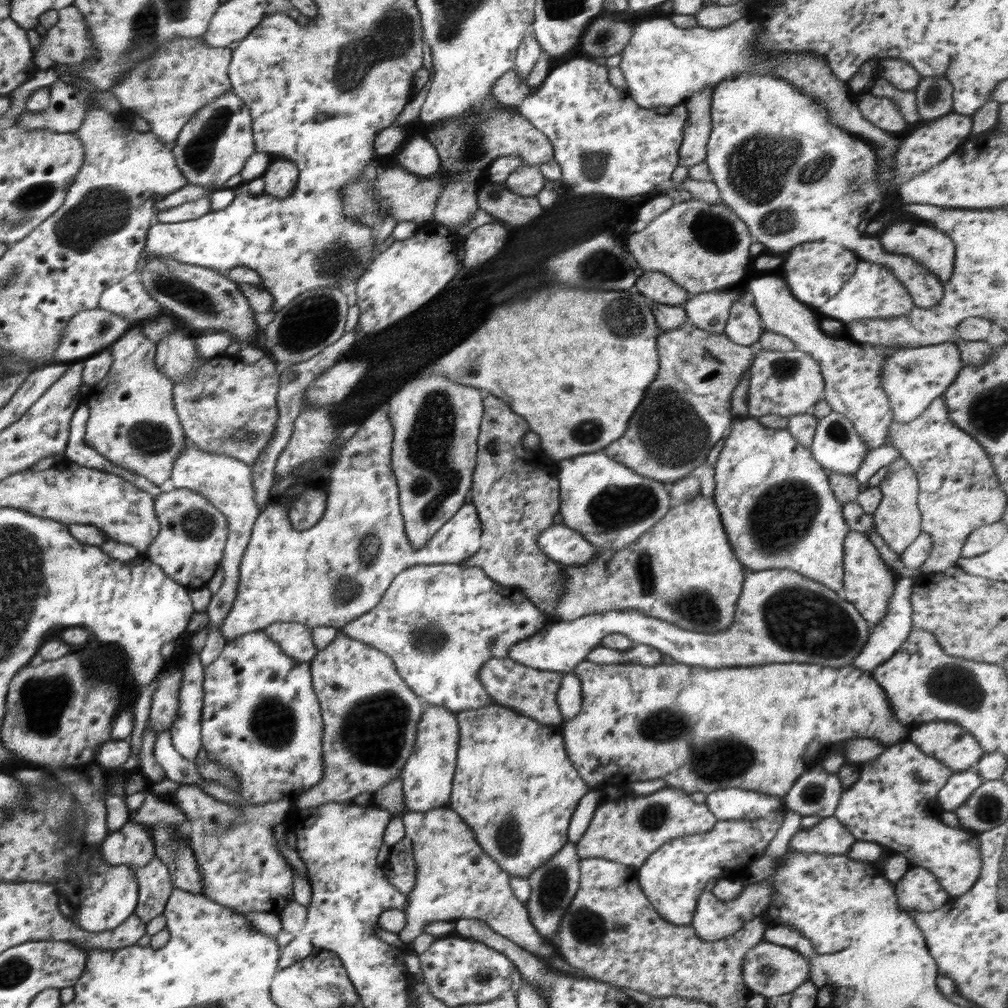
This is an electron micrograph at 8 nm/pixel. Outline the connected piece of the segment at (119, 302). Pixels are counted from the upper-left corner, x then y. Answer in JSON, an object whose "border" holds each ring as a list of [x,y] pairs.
{"border":[[[124,278],[124,282],[105,290],[99,298],[99,307],[136,323],[157,316],[163,309],[161,304],[145,291],[140,282],[132,282],[130,278]]]}

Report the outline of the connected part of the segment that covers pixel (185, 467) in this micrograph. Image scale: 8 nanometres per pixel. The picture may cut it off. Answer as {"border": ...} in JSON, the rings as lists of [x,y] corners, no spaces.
{"border":[[[186,440],[187,447],[184,452],[175,460],[171,472],[171,481],[174,488],[190,488],[190,491],[202,494],[210,504],[226,517],[228,521],[227,542],[221,567],[224,571],[224,582],[220,590],[211,596],[211,601],[207,606],[206,614],[209,617],[207,625],[210,632],[205,642],[205,646],[199,653],[199,659],[203,668],[210,666],[222,652],[227,640],[221,636],[220,624],[228,616],[228,611],[232,608],[232,603],[236,598],[236,587],[238,586],[240,575],[239,566],[244,560],[244,552],[248,550],[251,532],[258,519],[260,510],[254,502],[254,486],[252,486],[252,467],[244,461],[232,458],[223,454],[214,454],[198,450],[191,441]]]}

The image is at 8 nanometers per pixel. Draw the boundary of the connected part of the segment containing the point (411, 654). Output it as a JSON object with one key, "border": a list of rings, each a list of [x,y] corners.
{"border":[[[458,563],[419,564],[403,570],[392,579],[380,602],[369,611],[348,622],[341,632],[387,654],[395,662],[404,682],[425,704],[442,705],[456,712],[496,704],[476,675],[480,667],[491,658],[506,658],[517,642],[543,632],[551,620],[518,589],[494,582],[479,566],[460,566]]]}

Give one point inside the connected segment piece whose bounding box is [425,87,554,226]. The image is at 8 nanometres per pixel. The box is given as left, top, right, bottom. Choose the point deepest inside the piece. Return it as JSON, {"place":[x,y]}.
{"place":[467,144]}

